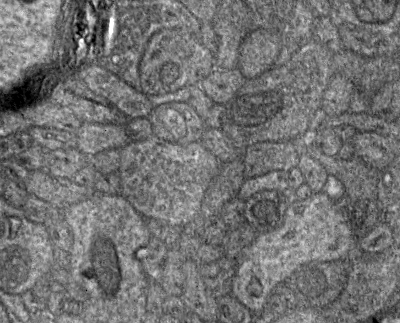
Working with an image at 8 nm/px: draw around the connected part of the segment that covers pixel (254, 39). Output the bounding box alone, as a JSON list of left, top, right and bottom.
[238,29,281,80]

